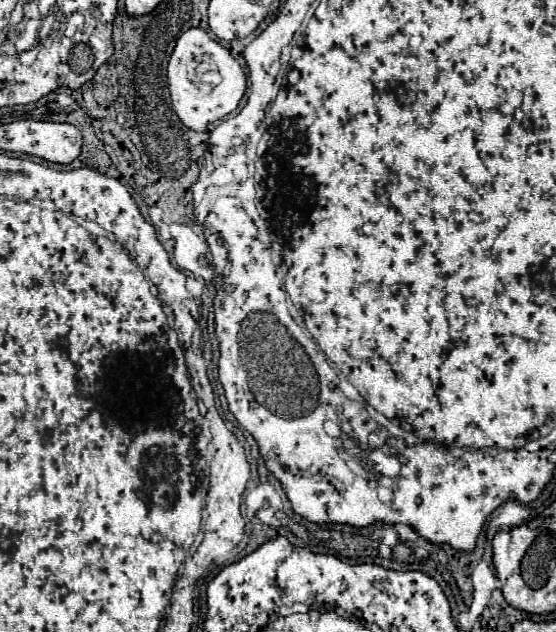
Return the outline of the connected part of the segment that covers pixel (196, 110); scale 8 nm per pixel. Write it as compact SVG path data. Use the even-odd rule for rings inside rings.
M192 27L180 35L170 55L168 87L172 107L180 121L192 131L204 131L238 107L246 91L246 75L226 47L212 39L204 29Z

